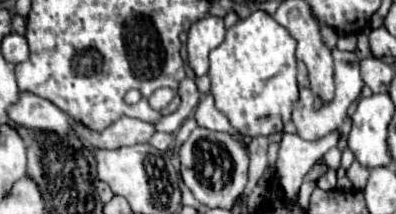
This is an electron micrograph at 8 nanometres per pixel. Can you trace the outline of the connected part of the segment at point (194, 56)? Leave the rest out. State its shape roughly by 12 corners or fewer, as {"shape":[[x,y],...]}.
{"shape":[[204,16],[188,30],[188,66],[208,72],[208,54],[226,36],[224,20]]}

